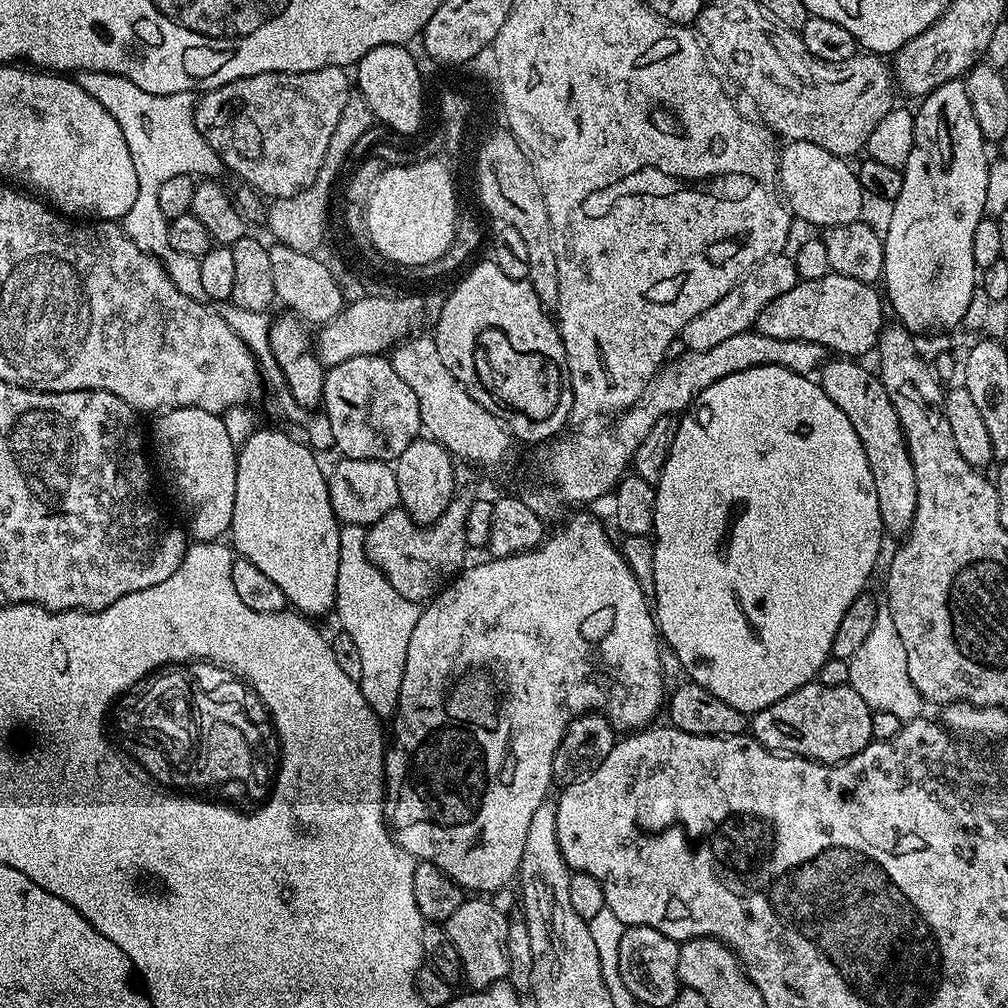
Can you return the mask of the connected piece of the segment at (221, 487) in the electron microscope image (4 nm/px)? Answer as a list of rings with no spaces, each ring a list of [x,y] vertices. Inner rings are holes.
[[[169,408],[155,417],[156,425],[150,428],[150,440],[156,443],[156,456],[162,467],[168,471],[168,480],[180,499],[180,504],[192,515],[192,521],[186,524],[191,539],[196,542],[205,540],[219,541],[220,536],[229,531],[234,514],[234,490],[236,489],[236,453],[237,444],[226,434],[223,419],[217,413],[201,408]]]

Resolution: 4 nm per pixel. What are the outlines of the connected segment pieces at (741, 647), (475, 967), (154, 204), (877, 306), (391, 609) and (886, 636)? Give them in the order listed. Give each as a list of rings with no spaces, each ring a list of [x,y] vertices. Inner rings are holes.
[[[778,366],[738,370],[734,374],[726,374],[726,378],[718,378],[718,382],[706,386],[706,390],[702,390],[696,395],[695,400],[688,405],[686,411],[679,417],[679,422],[678,430],[674,434],[674,442],[670,446],[670,454],[666,458],[666,466],[662,470],[662,478],[654,485],[656,505],[654,506],[652,532],[654,533],[654,590],[656,591],[654,615],[656,626],[667,651],[673,652],[677,656],[683,675],[691,683],[710,690],[710,694],[715,694],[716,697],[722,698],[722,702],[734,706],[734,710],[755,714],[761,712],[766,706],[786,698],[786,694],[811,684],[817,679],[823,664],[832,655],[834,634],[838,631],[838,626],[846,614],[846,609],[850,607],[850,602],[854,602],[854,598],[858,598],[858,594],[862,594],[869,587],[868,579],[871,578],[872,571],[876,568],[876,559],[880,556],[880,543],[886,540],[886,533],[882,526],[882,514],[878,514],[878,493],[874,490],[874,474],[870,474],[866,454],[862,450],[862,442],[858,442],[858,434],[854,434],[854,426],[850,426],[850,418],[846,418],[846,414],[842,414],[842,410],[838,410],[838,406],[834,406],[831,398],[820,389],[819,383],[812,376],[799,376]]]
[[[468,898],[448,920],[443,921],[444,932],[454,942],[458,950],[460,971],[463,979],[469,980],[473,989],[484,989],[503,981],[508,975],[508,951],[506,950],[506,930],[510,923],[488,898]]]
[[[78,72],[75,73],[74,79],[78,86],[82,86],[82,90],[86,90],[86,94],[102,102],[102,106],[112,115],[114,122],[118,122],[122,130],[122,138],[126,138],[130,158],[134,158],[134,174],[138,174],[138,198],[134,198],[134,206],[130,206],[127,219],[136,220],[135,239],[144,246],[167,245],[169,220],[164,217],[161,207],[158,206],[158,186],[162,186],[162,182],[167,182],[178,174],[186,174],[193,178],[216,178],[219,177],[219,172],[225,171],[224,163],[218,158],[216,151],[209,146],[204,134],[198,130],[196,100],[193,93],[146,94],[146,90],[134,86],[132,80],[109,72]]]
[[[829,271],[828,276],[816,276],[813,280],[801,279],[786,294],[778,294],[764,307],[762,314],[758,314],[754,328],[755,331],[766,334],[770,338],[794,338],[806,342],[818,342],[829,353],[839,354],[844,358],[861,358],[869,351],[875,349],[880,341],[880,332],[885,326],[886,304],[881,293],[873,285],[858,282],[858,278],[846,278],[837,272]]]
[[[346,524],[339,532],[338,585],[336,606],[341,631],[350,634],[361,655],[362,674],[358,681],[367,704],[381,718],[393,717],[401,694],[406,653],[413,633],[412,626],[420,617],[419,605],[394,590],[387,578],[369,562],[365,553],[363,525]]]
[[[886,602],[878,603],[878,618],[874,618],[874,627],[866,642],[848,660],[849,680],[847,685],[853,688],[873,712],[887,710],[895,714],[902,722],[921,719],[923,708],[926,708],[924,697],[918,694],[914,682],[910,682],[910,670],[906,670],[906,646],[898,638],[894,618],[890,618],[890,606]]]

